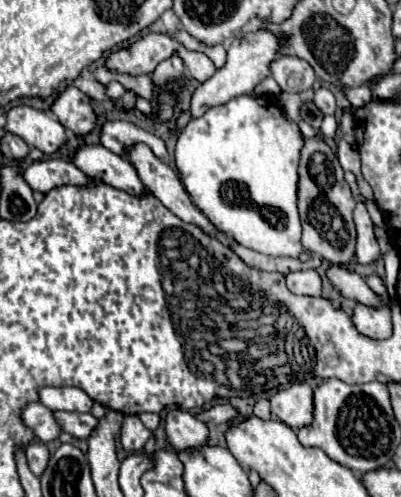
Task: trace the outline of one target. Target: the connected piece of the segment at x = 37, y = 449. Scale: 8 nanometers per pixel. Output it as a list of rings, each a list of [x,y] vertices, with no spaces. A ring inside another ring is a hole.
[[[34,441],[34,443],[30,443],[30,445],[26,447],[28,467],[30,467],[30,471],[32,471],[36,477],[40,477],[40,475],[44,473],[46,465],[48,465],[48,457],[50,457],[50,453],[48,453],[48,449],[46,449],[46,445],[44,445],[42,441]]]

